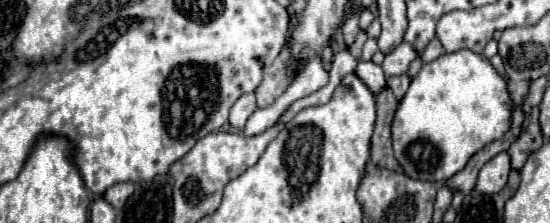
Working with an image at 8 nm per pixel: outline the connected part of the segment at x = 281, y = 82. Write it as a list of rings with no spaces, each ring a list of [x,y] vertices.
[[[287,47],[281,51],[279,59],[275,59],[275,63],[271,67],[263,69],[263,83],[257,87],[255,95],[257,95],[257,105],[259,107],[267,107],[271,105],[293,81],[295,75],[289,75],[285,69],[285,59],[289,57]]]

